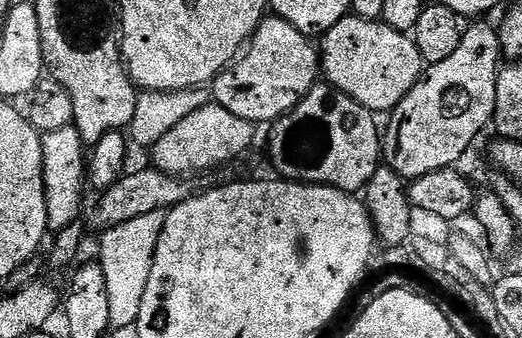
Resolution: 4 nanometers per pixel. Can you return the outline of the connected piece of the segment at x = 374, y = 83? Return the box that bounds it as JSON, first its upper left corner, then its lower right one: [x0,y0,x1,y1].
[319,16,423,112]

